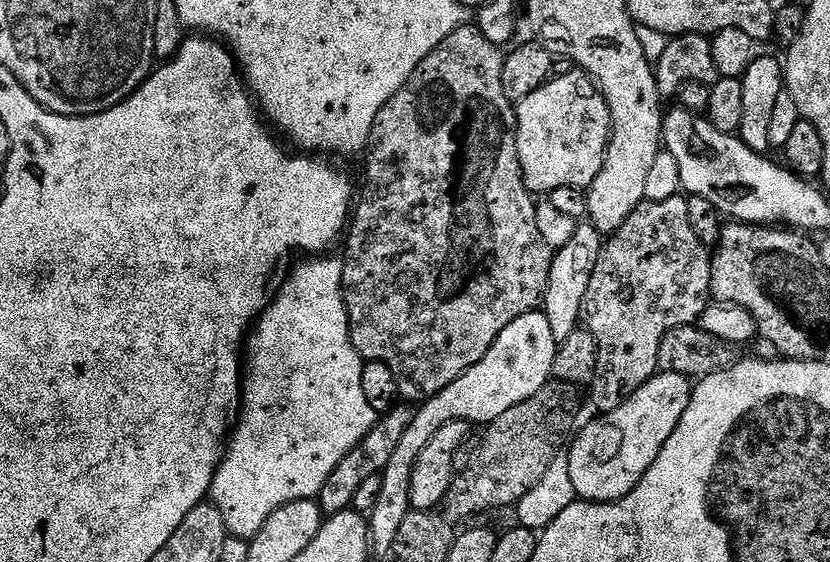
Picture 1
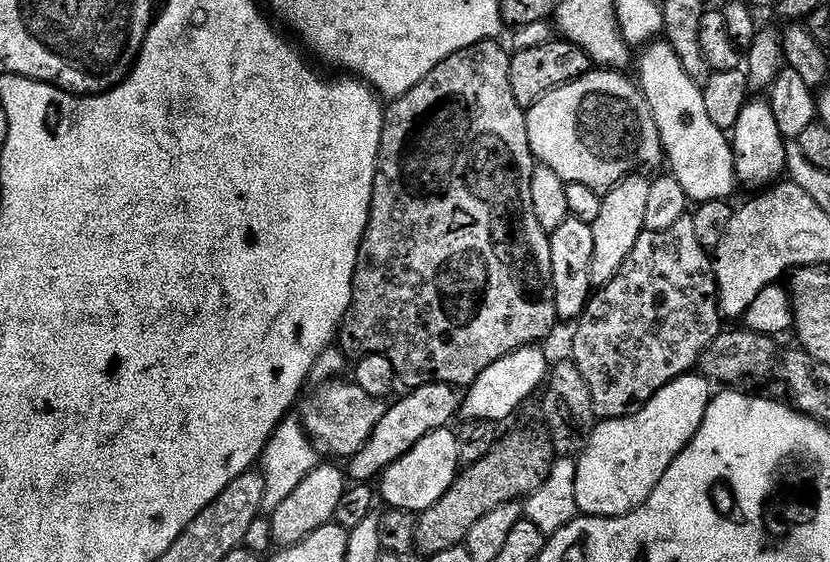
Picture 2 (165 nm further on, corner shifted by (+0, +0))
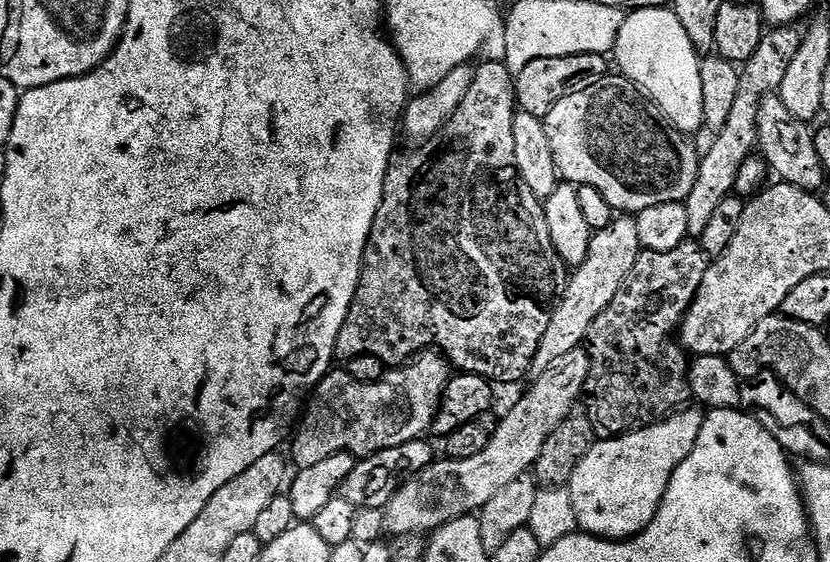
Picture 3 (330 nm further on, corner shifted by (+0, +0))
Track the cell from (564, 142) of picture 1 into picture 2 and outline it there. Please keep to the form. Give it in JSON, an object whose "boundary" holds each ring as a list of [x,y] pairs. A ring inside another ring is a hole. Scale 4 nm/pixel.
{"boundary":[[[593,70],[587,72],[582,78],[570,82],[550,94],[546,94],[537,104],[527,109],[528,137],[530,138],[533,156],[536,157],[543,167],[554,170],[554,174],[558,174],[558,178],[562,178],[565,184],[581,184],[582,186],[590,186],[597,190],[607,190],[623,183],[628,176],[644,170],[644,167],[656,168],[659,164],[663,165],[665,163],[666,157],[664,155],[664,147],[662,146],[662,138],[658,134],[658,122],[654,122],[654,114],[646,102],[644,93],[640,90],[639,83],[635,79],[627,80],[624,75],[625,73],[620,70]]]}

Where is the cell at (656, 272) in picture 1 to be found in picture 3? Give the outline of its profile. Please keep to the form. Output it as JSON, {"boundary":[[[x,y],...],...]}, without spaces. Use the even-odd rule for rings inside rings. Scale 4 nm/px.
{"boundary":[[[692,238],[669,252],[641,251],[638,262],[634,262],[634,270],[618,294],[614,294],[610,306],[598,314],[586,341],[590,358],[590,396],[592,392],[590,419],[597,433],[611,438],[637,432],[660,420],[667,420],[673,412],[683,409],[693,399],[692,388],[688,384],[690,364],[687,359],[684,361],[685,353],[674,343],[674,337],[702,286],[702,278],[706,278],[709,263],[710,257],[703,243]]]}

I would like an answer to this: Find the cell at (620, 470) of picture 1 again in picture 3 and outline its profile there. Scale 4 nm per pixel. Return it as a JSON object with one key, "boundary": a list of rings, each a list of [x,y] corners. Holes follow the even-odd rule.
{"boundary":[[[685,407],[677,410],[667,420],[660,420],[648,428],[637,432],[628,432],[624,436],[597,439],[591,450],[578,462],[570,482],[566,485],[568,493],[574,498],[574,514],[577,525],[587,535],[598,536],[606,540],[627,540],[643,532],[644,528],[658,514],[658,506],[670,486],[670,478],[682,462],[694,450],[698,434],[704,425],[705,413],[699,407]]]}

